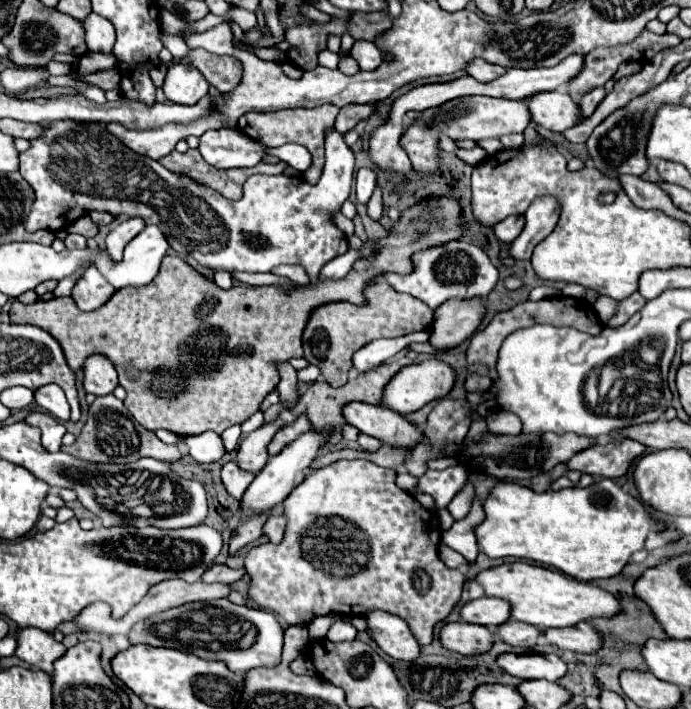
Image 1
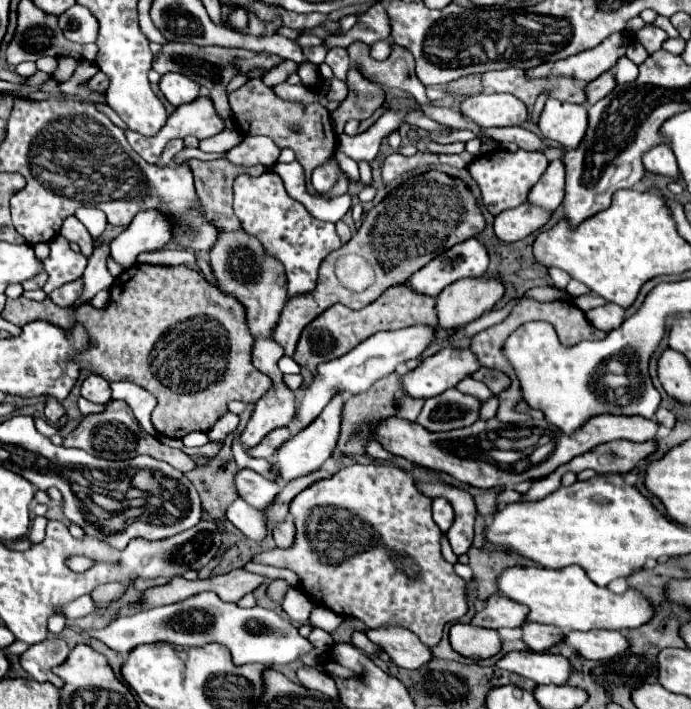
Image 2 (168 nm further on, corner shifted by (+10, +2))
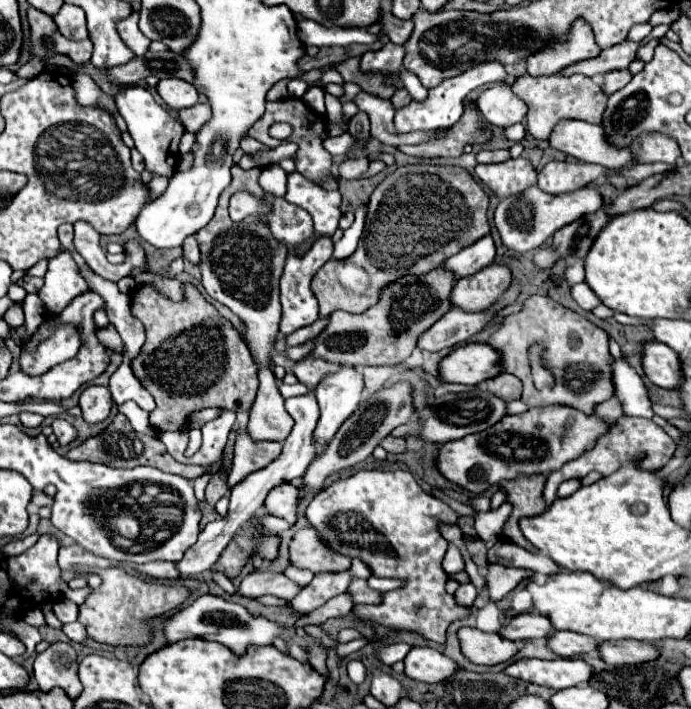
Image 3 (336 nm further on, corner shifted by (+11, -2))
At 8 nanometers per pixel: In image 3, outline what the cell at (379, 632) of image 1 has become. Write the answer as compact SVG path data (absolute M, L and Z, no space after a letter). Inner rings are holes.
M412 647L404 657L404 673L424 683L444 681L444 677L450 677L456 669L458 665L452 659L432 647Z

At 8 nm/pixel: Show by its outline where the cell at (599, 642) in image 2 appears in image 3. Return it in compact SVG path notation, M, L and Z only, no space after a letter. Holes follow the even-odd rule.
M604 641L598 647L600 659L608 665L632 665L656 659L656 647L646 641Z

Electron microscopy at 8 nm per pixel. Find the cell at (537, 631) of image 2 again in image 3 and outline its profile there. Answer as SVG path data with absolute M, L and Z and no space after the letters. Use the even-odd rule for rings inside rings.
M556 631L556 633L550 633L550 637L546 639L546 645L558 657L578 657L580 653L594 651L598 647L598 641L592 637L580 637L578 633Z

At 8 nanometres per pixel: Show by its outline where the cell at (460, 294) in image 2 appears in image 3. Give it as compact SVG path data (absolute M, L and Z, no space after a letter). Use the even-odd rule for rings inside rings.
M488 265L472 277L462 277L456 281L450 293L450 305L466 313L478 313L490 309L510 287L510 269L504 265Z

